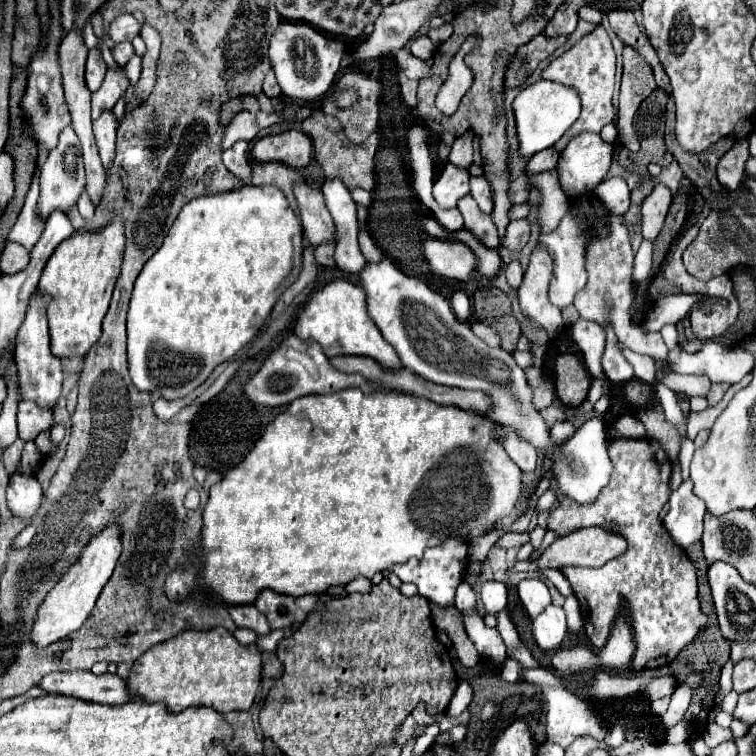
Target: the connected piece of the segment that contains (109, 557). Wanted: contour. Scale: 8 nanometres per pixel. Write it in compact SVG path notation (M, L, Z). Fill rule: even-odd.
M117 524L105 526L101 532L97 532L89 544L83 548L79 560L61 576L61 580L53 586L53 590L47 592L43 604L37 610L35 624L31 630L31 640L37 648L47 648L49 644L65 638L67 634L75 632L81 628L81 624L87 620L91 614L97 596L101 594L103 586L111 578L115 564L121 556L121 530Z

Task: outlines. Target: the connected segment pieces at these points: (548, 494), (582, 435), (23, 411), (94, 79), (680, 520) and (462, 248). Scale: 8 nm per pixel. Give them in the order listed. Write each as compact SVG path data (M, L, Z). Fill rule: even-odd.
M549 488L549 490L545 490L545 492L539 496L539 500L537 500L537 512L549 510L553 502L557 502L557 494L555 494L553 488Z
M591 418L577 428L575 436L569 438L565 446L559 446L555 450L557 464L553 466L551 474L553 474L553 486L557 488L559 496L571 496L577 502L593 502L597 498L603 486L607 486L609 470L611 470L605 444L607 444L607 436L603 422L599 418Z
M19 402L17 412L17 428L19 438L23 442L35 440L43 430L49 430L53 424L53 412L47 408L41 408L37 402Z
M97 48L89 50L89 58L87 58L87 68L85 68L85 84L91 92L95 92L103 78L105 78L105 70L107 70L107 64L103 62L101 58L101 52Z
M687 478L679 488L671 492L669 504L671 510L663 520L665 528L681 548L687 548L701 538L705 502L701 502L701 498L693 494L693 482L691 478Z
M429 238L423 242L425 258L435 274L453 278L459 282L469 282L477 272L475 254L461 242L445 242L437 238Z

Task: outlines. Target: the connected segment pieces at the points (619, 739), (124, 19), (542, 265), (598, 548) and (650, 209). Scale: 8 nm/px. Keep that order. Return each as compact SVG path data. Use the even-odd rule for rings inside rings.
M619 724L611 726L611 728L607 730L605 744L607 744L607 746L611 746L611 748L617 748L617 746L621 746L623 742L625 742L625 730L623 730Z
M119 14L117 18L113 18L107 36L113 42L125 42L125 40L131 42L139 32L141 32L141 24L133 18L133 14Z
M535 246L529 268L523 276L523 284L519 286L519 308L521 314L533 324L543 328L549 334L549 340L563 328L563 318L557 306L553 306L547 298L547 286L551 280L553 260L547 256L543 246Z
M581 528L569 536L557 538L537 560L541 570L563 566L587 566L599 568L617 558L627 548L627 542L603 528Z
M657 184L653 188L653 192L643 200L643 238L647 240L655 240L663 222L665 222L665 216L667 216L667 210L671 206L671 192L667 186L663 184Z

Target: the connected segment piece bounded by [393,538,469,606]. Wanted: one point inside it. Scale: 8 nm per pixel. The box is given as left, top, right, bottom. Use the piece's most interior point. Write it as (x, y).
(437, 574)

